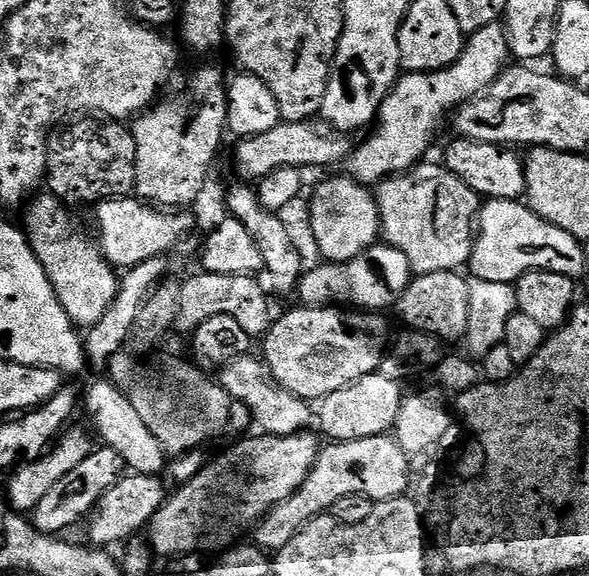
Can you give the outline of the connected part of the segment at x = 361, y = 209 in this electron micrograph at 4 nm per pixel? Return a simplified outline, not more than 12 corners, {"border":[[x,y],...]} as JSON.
{"border":[[351,177],[311,199],[319,250],[332,263],[370,252],[381,235],[376,196]]}

